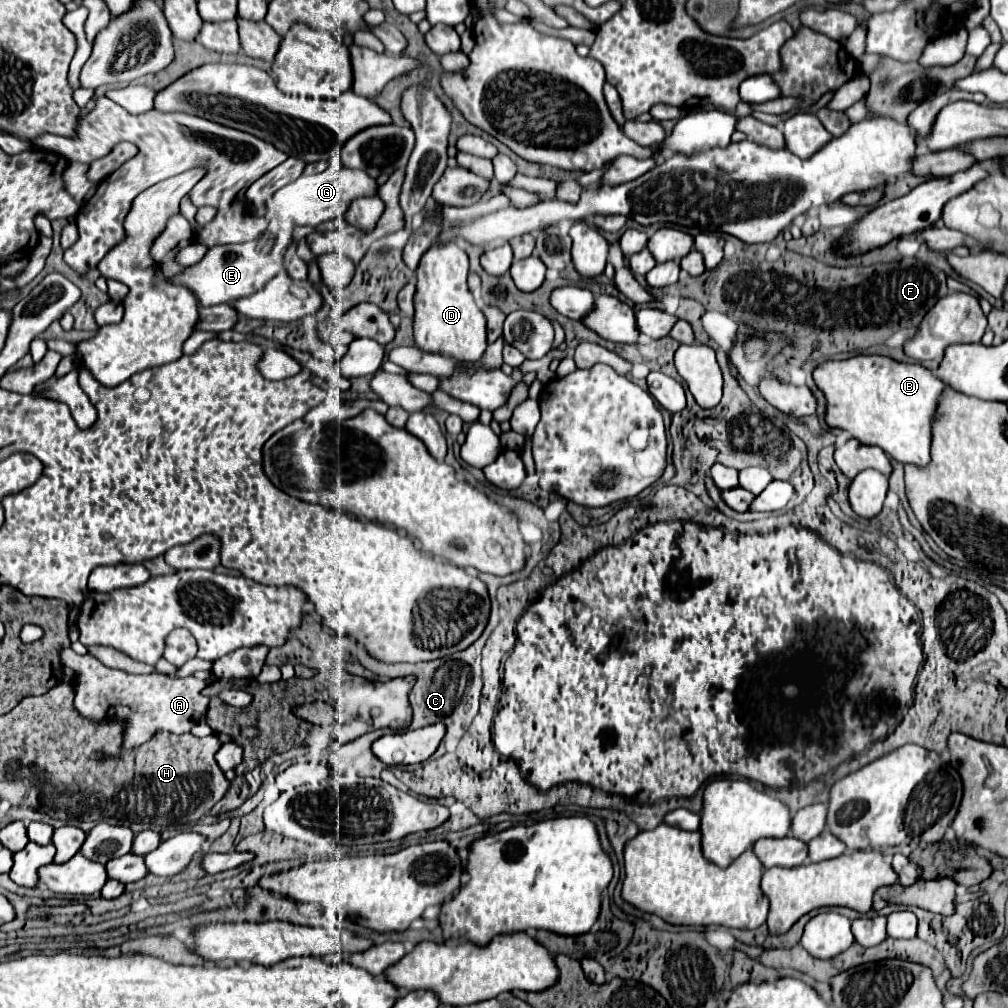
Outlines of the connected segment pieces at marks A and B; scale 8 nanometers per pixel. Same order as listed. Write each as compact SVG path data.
M70 649L60 653L60 663L76 673L74 709L90 723L124 723L122 751L136 749L150 741L156 733L168 731L174 735L188 733L208 711L208 697L202 695L204 681L196 677L170 677L162 673L134 675L120 669L104 667L92 655L76 655Z
M858 355L846 361L826 361L814 369L814 381L824 391L828 399L828 415L826 423L830 427L838 427L850 431L852 437L866 445L878 445L884 449L886 455L900 463L912 463L918 467L926 467L930 463L930 437L932 425L938 417L938 405L944 389L948 387L942 383L930 369L922 365L898 363L890 357L880 355Z

